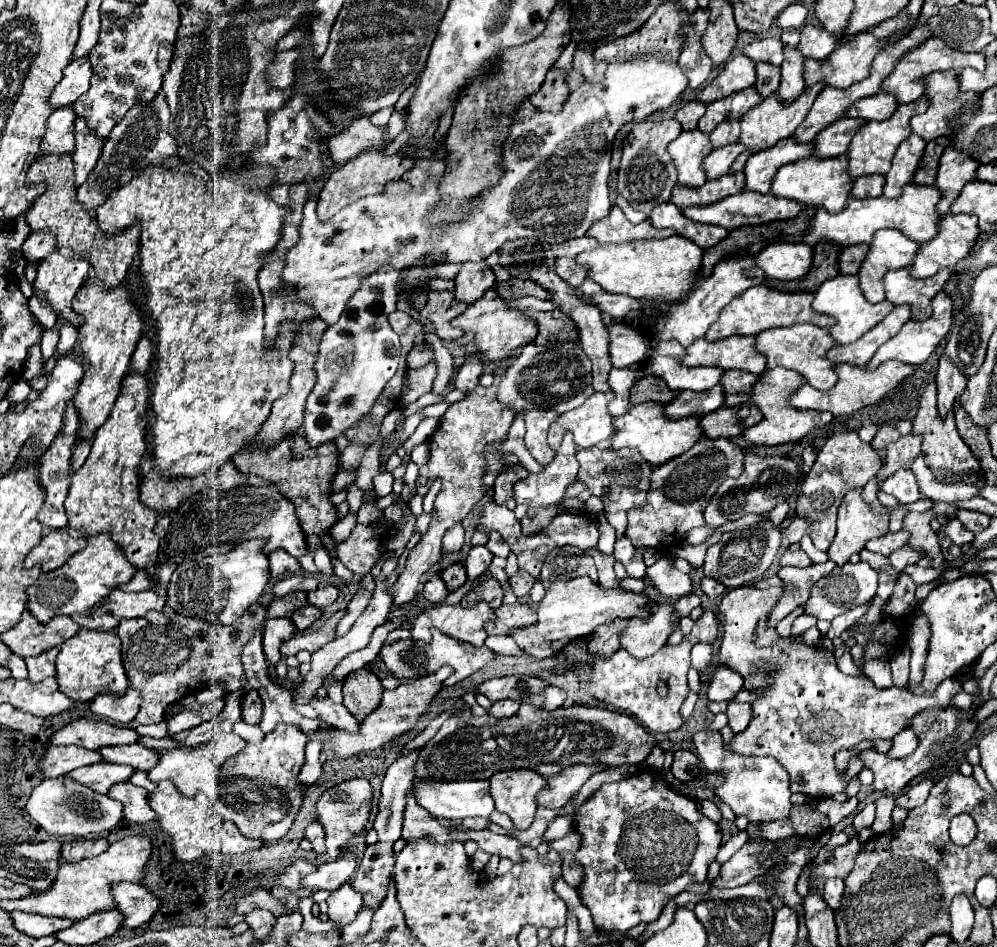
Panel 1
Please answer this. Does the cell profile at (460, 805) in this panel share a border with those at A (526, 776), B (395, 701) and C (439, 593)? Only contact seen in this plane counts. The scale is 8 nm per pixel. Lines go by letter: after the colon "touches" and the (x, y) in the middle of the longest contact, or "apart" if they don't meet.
A: touches (491, 794)
B: apart
C: apart

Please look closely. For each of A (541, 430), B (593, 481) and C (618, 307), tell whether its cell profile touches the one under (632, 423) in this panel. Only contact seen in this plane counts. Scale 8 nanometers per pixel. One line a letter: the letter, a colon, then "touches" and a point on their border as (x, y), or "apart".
A: apart
B: touches (635, 449)
C: apart

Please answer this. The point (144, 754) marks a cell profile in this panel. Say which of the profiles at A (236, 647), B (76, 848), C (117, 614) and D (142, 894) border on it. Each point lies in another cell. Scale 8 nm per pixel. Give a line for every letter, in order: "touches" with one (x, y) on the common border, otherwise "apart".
A: apart
B: apart
C: apart
D: apart

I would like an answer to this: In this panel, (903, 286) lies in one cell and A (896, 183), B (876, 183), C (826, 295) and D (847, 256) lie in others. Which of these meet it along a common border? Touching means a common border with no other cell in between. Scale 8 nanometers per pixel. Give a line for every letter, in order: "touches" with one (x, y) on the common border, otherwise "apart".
A: apart
B: apart
C: touches (890, 302)
D: apart

